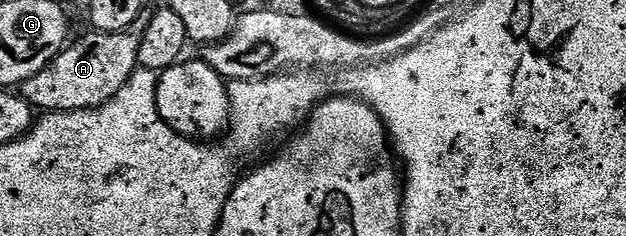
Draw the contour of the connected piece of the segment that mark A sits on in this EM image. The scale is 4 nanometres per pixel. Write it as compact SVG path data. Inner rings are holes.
M136 29L126 30L123 34L98 34L88 32L81 39L70 41L61 53L43 68L43 72L35 72L31 80L21 83L19 93L29 101L30 106L37 112L60 112L62 110L98 110L107 100L111 100L131 80L131 76L139 69L139 44L141 35Z

